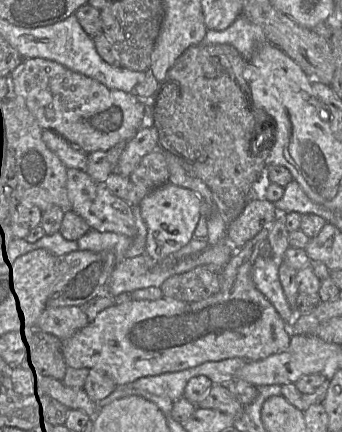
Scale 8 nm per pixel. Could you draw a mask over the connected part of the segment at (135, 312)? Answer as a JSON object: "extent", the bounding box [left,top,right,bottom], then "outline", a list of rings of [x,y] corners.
{"extent":[62,227,291,386],"outline":[[[264,227],[243,247],[235,251],[233,257],[223,267],[220,291],[209,298],[197,302],[184,302],[164,297],[152,301],[131,299],[104,309],[84,328],[62,340],[62,353],[66,365],[105,373],[118,386],[146,376],[189,369],[208,361],[229,358],[257,361],[285,351],[291,342],[290,327],[257,289],[252,278],[254,262],[259,256],[260,247],[268,239],[269,231],[270,227]]]}

